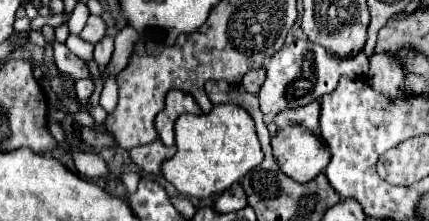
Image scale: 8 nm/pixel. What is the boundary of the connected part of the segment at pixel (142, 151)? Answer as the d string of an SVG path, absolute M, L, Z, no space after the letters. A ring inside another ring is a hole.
M154 141L152 145L144 145L144 147L134 147L130 151L132 161L146 173L150 175L160 175L160 165L162 161L166 161L168 157L174 155L174 147L166 147L160 141Z

